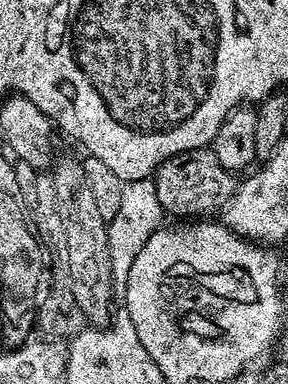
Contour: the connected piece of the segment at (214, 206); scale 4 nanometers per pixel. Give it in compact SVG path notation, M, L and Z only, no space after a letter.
M214 149L190 150L162 162L153 175L157 198L163 210L176 214L179 220L195 220L200 216L211 216L222 211L227 201L237 192L237 178L232 171L221 168Z

